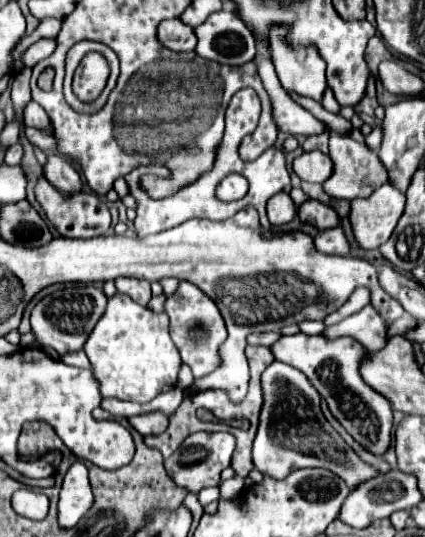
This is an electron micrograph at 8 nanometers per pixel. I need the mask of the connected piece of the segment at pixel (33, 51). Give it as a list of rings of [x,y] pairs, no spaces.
[[[43,39],[27,47],[27,51],[21,55],[23,67],[35,67],[39,61],[47,59],[55,51],[55,41],[53,39]]]

